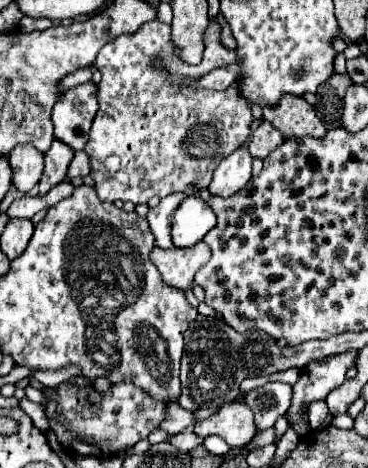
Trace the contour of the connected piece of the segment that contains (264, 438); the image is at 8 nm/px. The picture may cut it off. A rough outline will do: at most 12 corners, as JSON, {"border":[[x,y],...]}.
{"border":[[276,428],[258,432],[248,448],[274,444]]}

